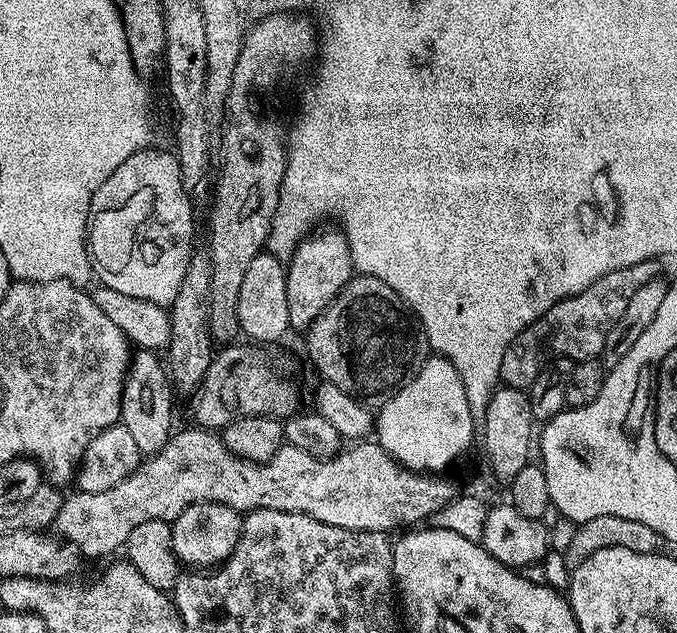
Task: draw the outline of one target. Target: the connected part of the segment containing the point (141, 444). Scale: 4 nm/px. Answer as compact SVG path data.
M136 350L131 353L128 361L128 377L124 379L124 389L120 399L119 423L126 426L126 430L133 436L134 443L138 446L141 457L144 458L153 456L155 452L160 450L174 431L174 425L172 425L172 396L174 397L174 389L169 381L161 357L159 360L156 356L159 355L152 350Z

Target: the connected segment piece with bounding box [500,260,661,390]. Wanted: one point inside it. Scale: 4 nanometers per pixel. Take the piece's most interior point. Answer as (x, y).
(576, 327)

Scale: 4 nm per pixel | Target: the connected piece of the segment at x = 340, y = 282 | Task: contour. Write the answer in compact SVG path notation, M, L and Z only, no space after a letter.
M333 226L333 228L323 228L321 227L319 230L313 231L307 238L301 240L300 245L297 246L296 251L292 253L286 264L288 274L286 278L286 307L287 313L290 314L288 327L292 330L296 330L296 328L307 330L326 311L332 299L347 286L349 280L354 275L348 243L343 231L336 226Z

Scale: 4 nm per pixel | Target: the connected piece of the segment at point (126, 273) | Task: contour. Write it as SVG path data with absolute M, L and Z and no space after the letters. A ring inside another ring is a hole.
M156 146L137 150L98 186L92 199L88 222L88 260L92 263L92 275L103 287L128 294L161 306L171 306L178 298L178 286L186 278L186 266L194 251L192 239L196 236L196 224L192 221L193 201L180 177L180 163L171 151L159 152Z

